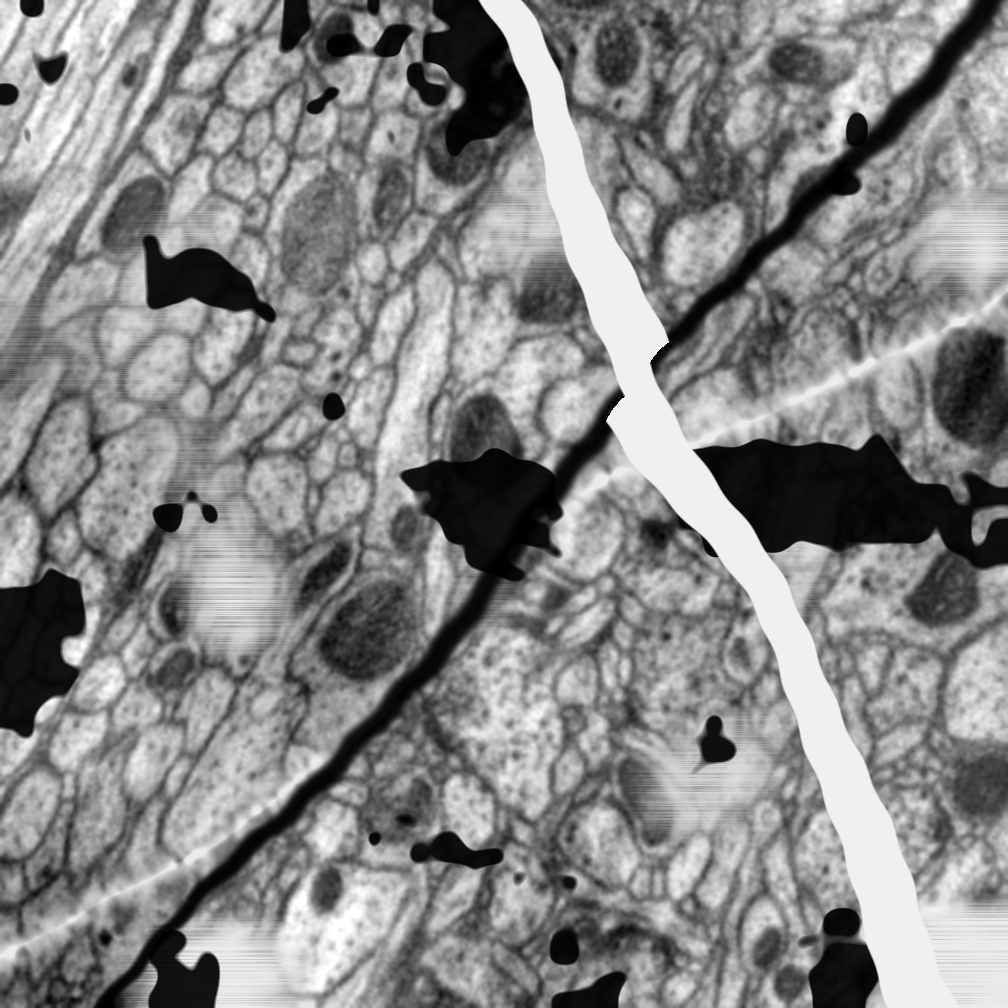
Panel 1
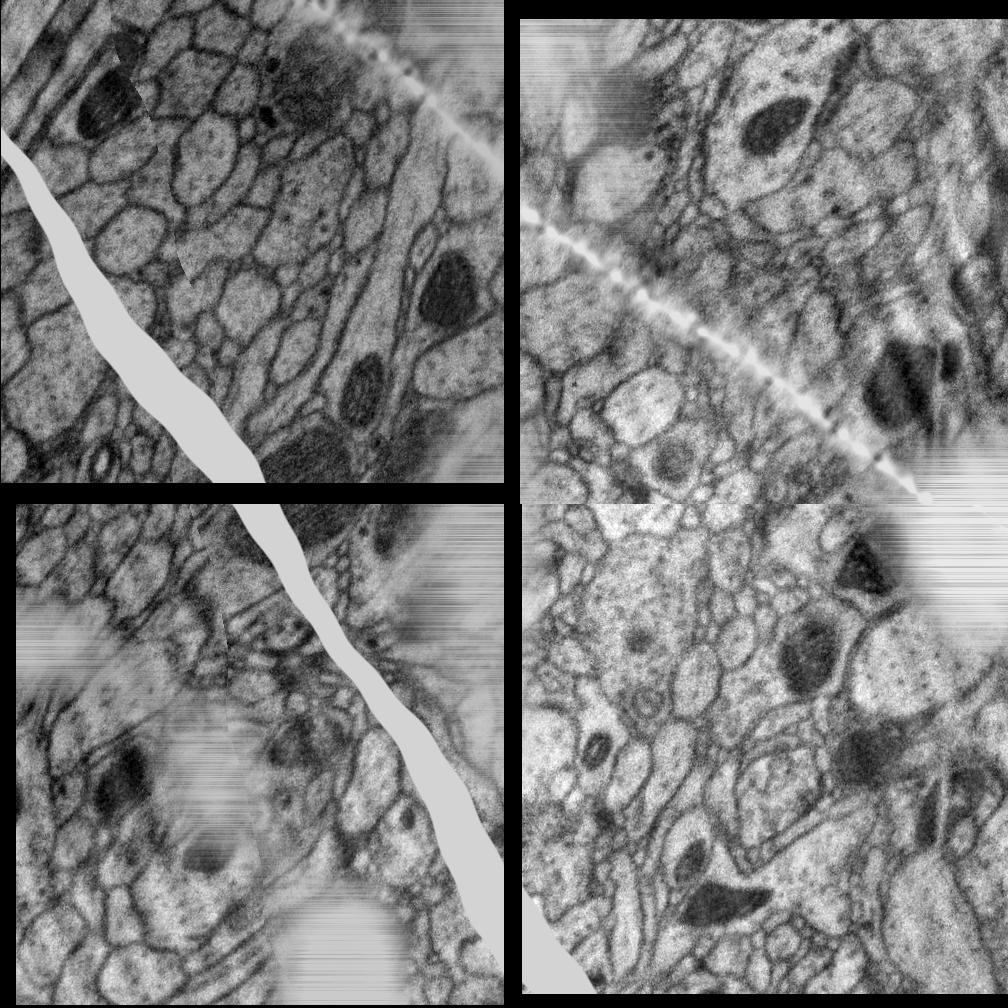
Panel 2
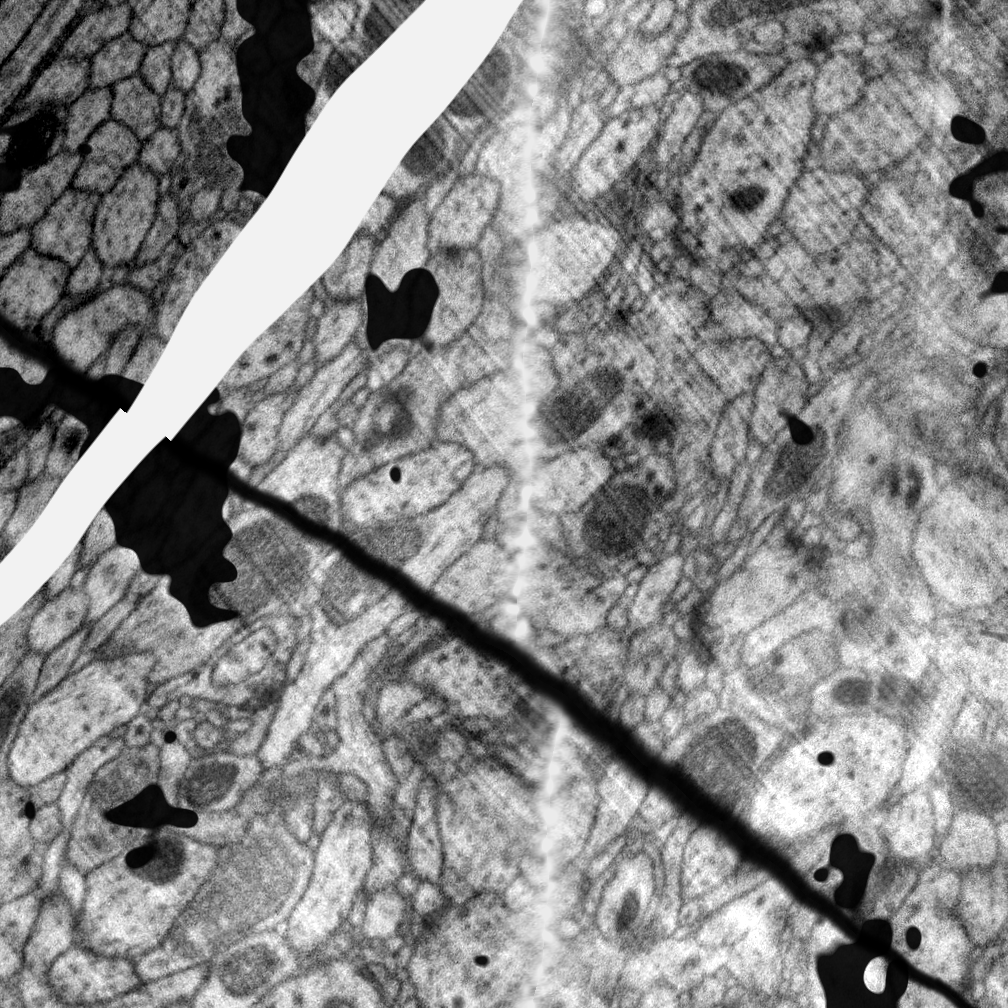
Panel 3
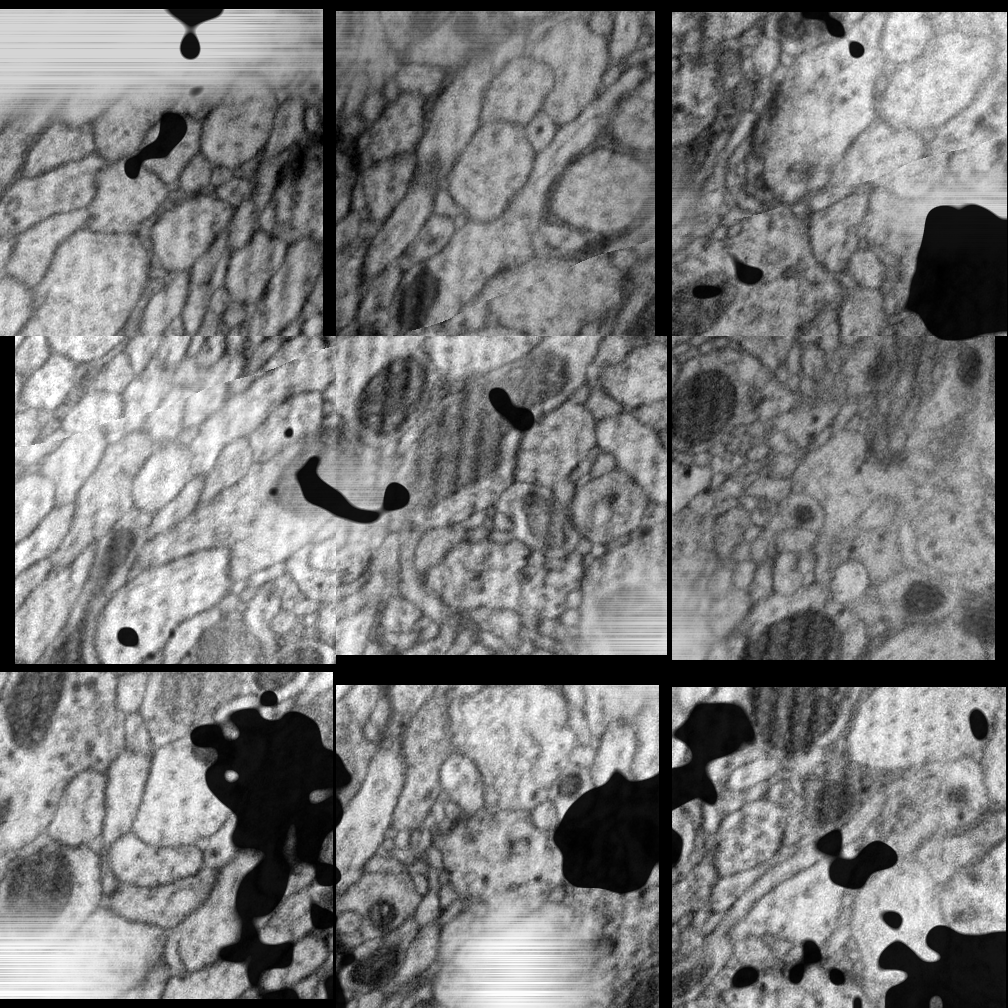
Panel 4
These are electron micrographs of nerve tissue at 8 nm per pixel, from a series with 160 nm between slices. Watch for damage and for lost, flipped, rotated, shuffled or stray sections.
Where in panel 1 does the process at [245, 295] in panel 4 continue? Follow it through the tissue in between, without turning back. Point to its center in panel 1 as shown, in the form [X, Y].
[278, 485]

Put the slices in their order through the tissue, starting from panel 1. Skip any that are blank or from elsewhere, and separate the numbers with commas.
1, 2, 3, 4

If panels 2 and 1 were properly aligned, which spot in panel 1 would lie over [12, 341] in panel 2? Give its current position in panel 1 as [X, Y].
[68, 465]

